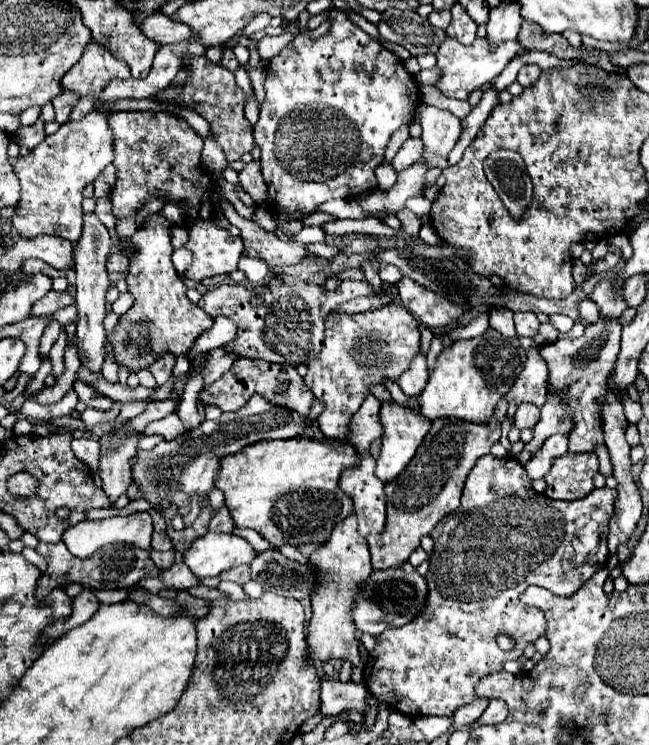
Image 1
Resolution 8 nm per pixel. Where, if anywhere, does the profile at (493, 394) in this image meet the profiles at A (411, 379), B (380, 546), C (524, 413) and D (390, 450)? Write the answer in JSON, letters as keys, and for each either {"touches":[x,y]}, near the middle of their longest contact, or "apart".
{"A":{"touches":[424,386]},"B":{"touches":[459,421]},"C":"apart","D":{"touches":[425,418]}}

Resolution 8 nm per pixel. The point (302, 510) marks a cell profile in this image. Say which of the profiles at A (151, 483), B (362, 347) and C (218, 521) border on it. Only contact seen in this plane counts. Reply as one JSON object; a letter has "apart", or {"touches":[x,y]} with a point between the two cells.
{"A":{"touches":[249,445]},"B":{"touches":[338,440]},"C":{"touches":[230,516]}}

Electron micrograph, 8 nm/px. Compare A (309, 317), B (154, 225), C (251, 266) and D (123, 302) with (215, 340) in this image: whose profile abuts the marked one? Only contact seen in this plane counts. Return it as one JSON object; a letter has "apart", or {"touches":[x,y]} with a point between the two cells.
{"A":{"touches":[232,321]},"B":{"touches":[200,335]},"C":"apart","D":"apart"}

